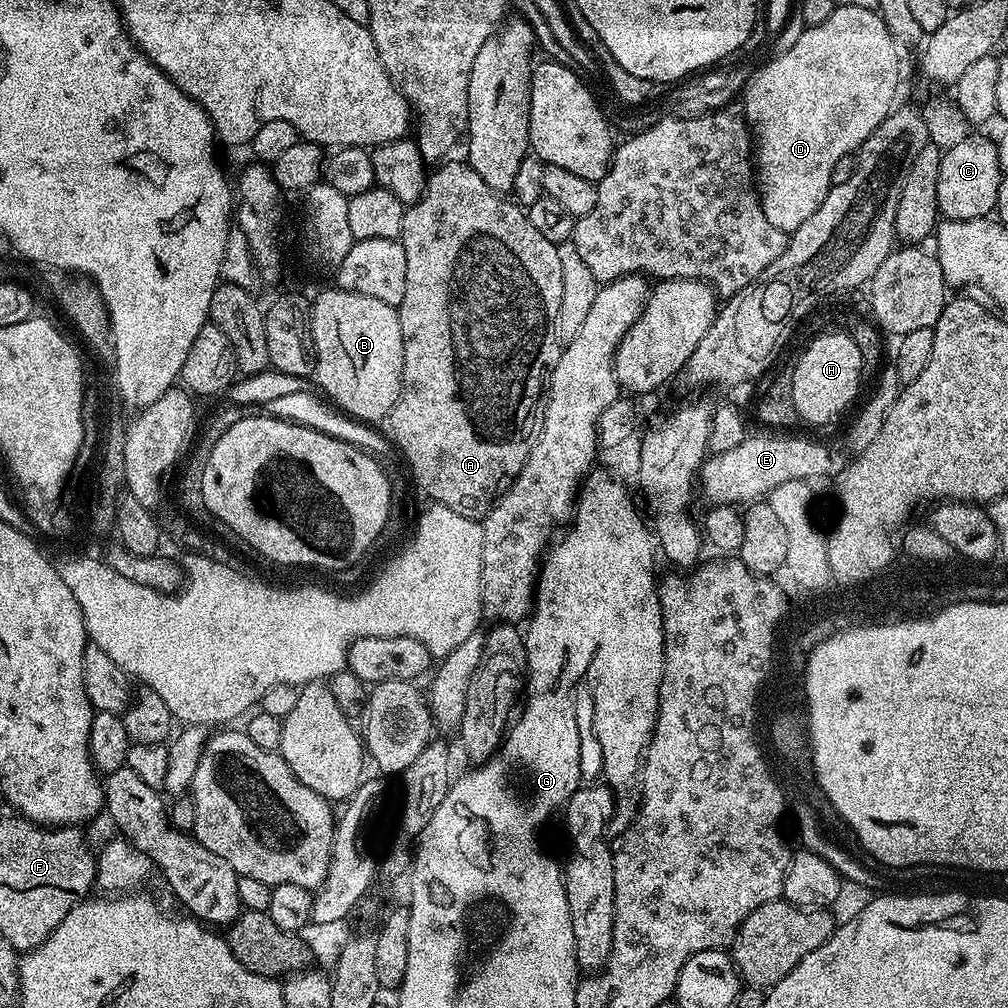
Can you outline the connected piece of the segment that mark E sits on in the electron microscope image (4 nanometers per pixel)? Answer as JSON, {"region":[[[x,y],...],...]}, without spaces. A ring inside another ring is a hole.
{"region":[[[792,434],[749,435],[734,450],[709,455],[700,466],[699,483],[704,488],[704,496],[709,505],[731,504],[744,506],[749,502],[767,497],[776,486],[795,480],[807,481],[810,476],[828,476],[839,473],[842,460],[832,456],[824,444],[816,440],[807,440],[804,436]],[[832,472],[832,473],[831,473]]]}

